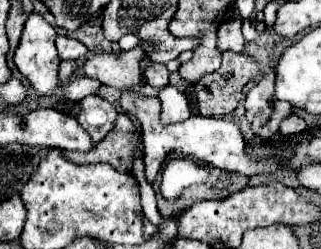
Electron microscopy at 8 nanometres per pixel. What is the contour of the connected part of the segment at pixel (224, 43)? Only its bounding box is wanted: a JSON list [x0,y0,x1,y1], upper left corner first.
[216,18,244,52]

